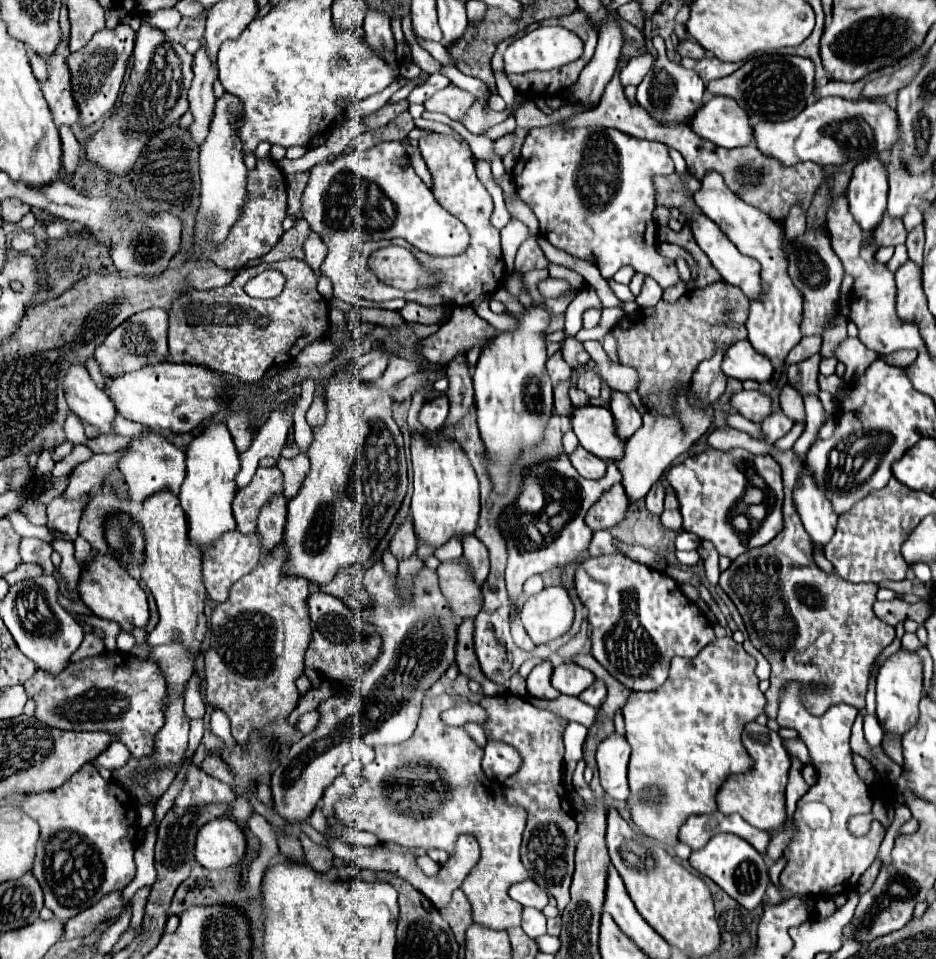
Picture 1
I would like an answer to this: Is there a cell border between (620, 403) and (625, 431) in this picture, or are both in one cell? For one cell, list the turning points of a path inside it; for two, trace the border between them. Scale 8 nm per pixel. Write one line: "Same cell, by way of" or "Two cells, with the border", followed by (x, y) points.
Same cell, by way of (623, 417)

